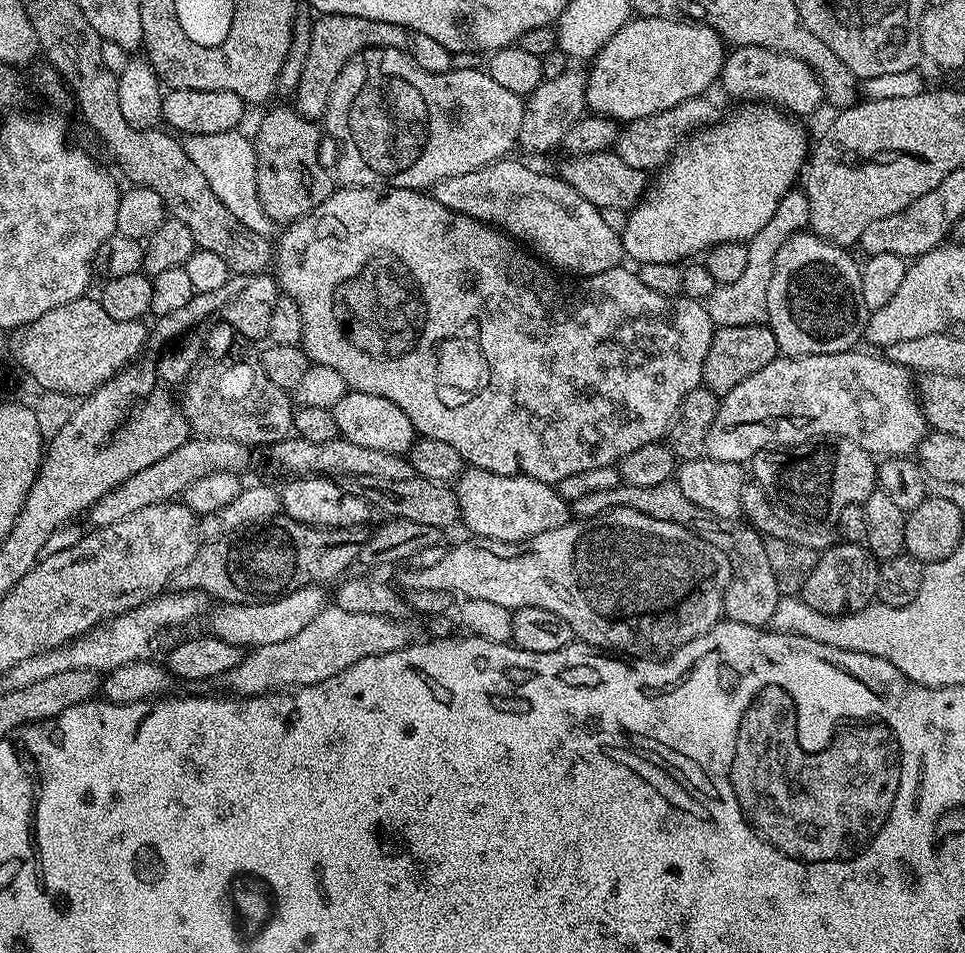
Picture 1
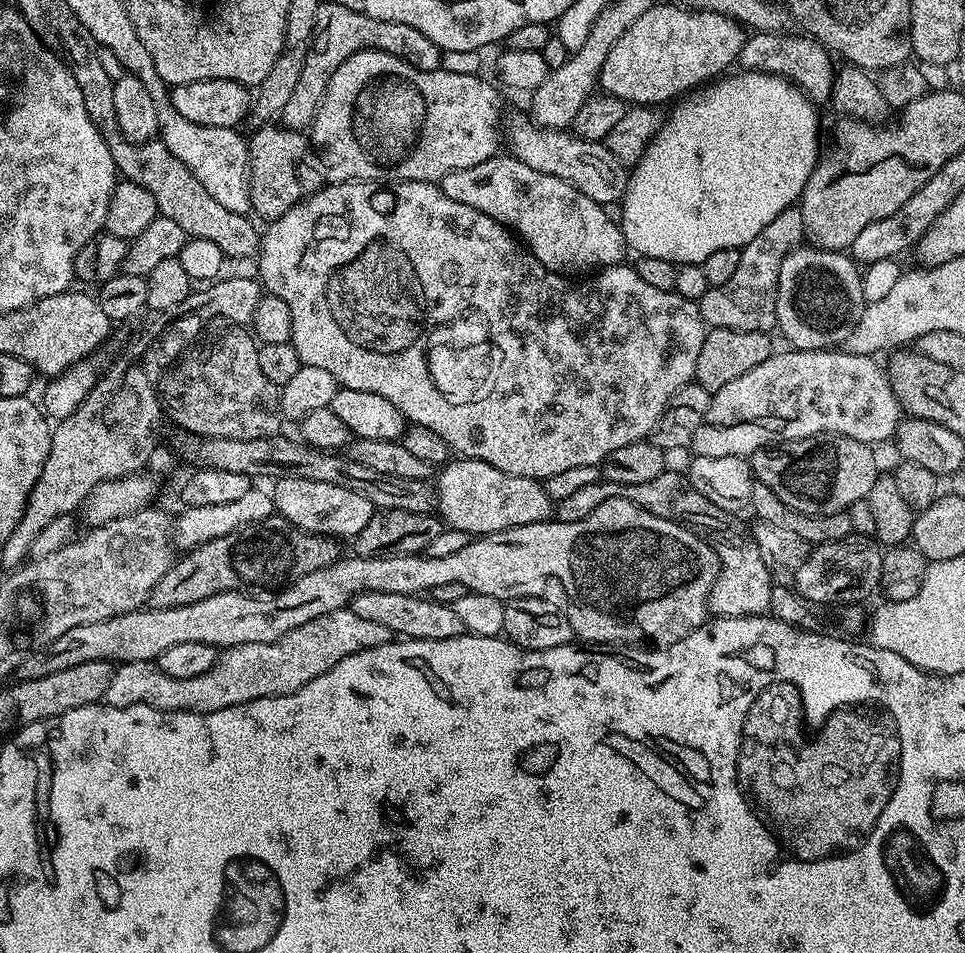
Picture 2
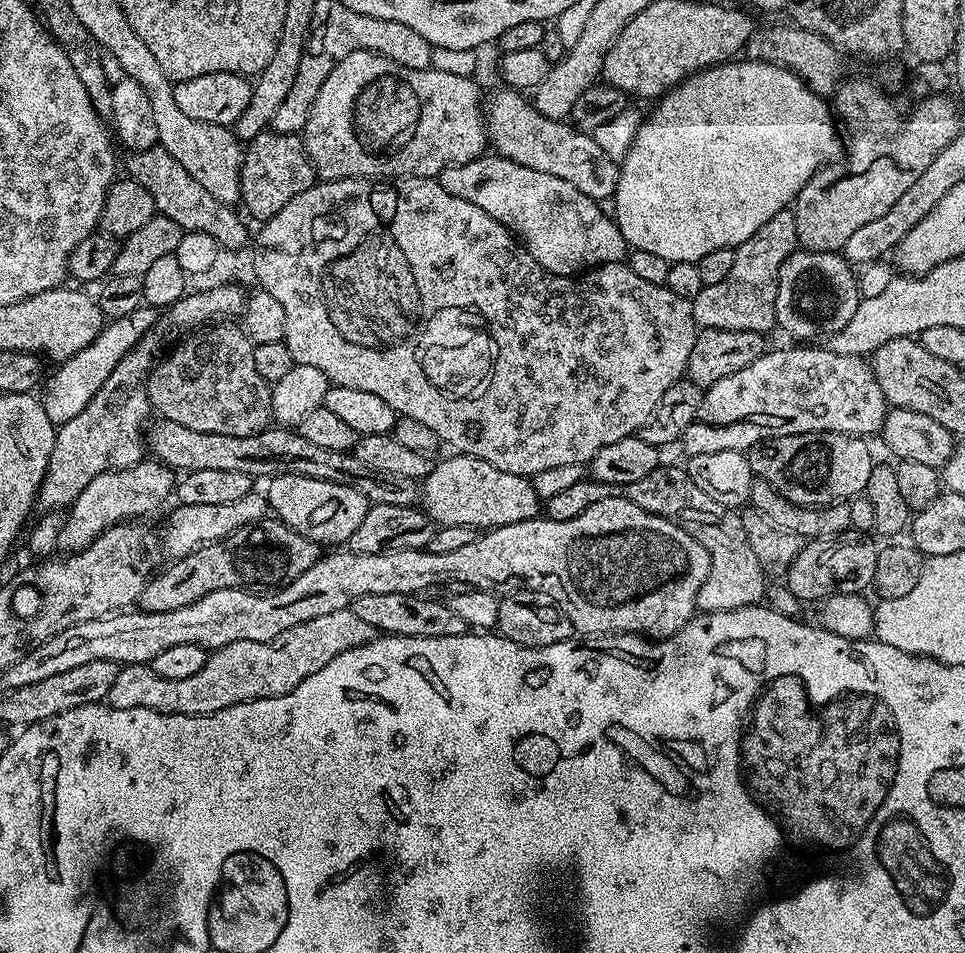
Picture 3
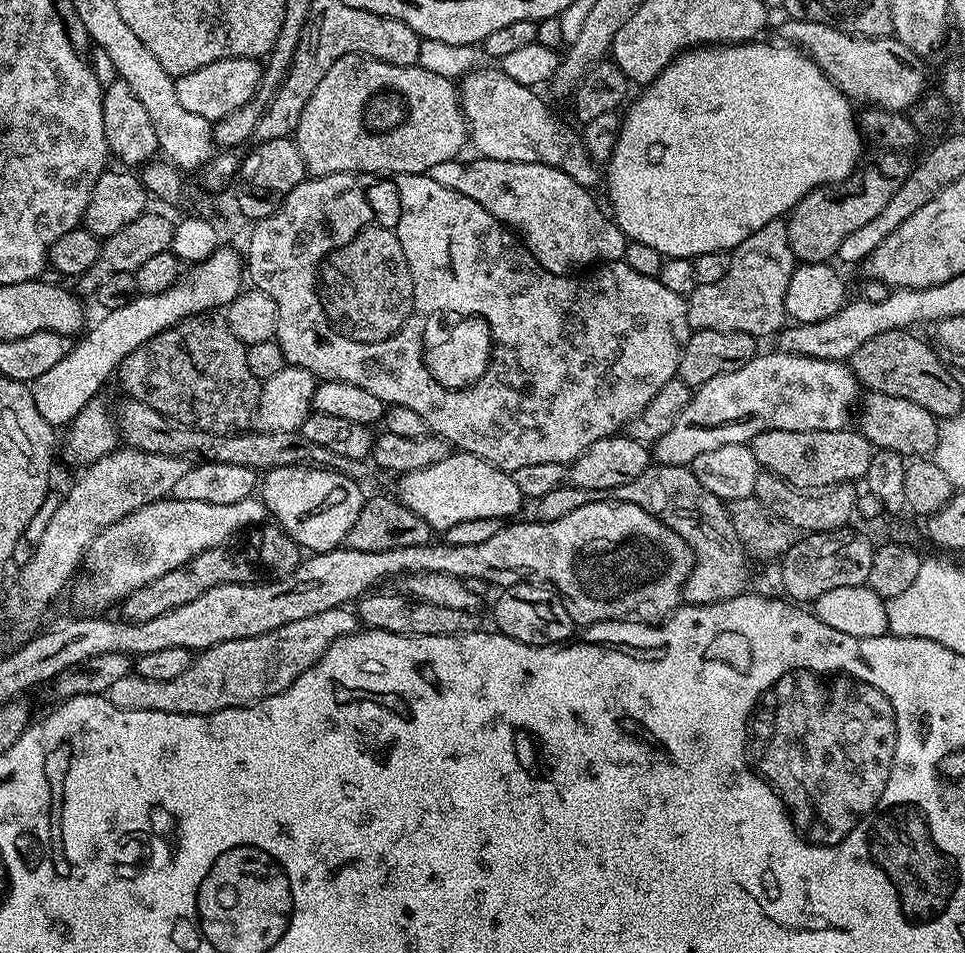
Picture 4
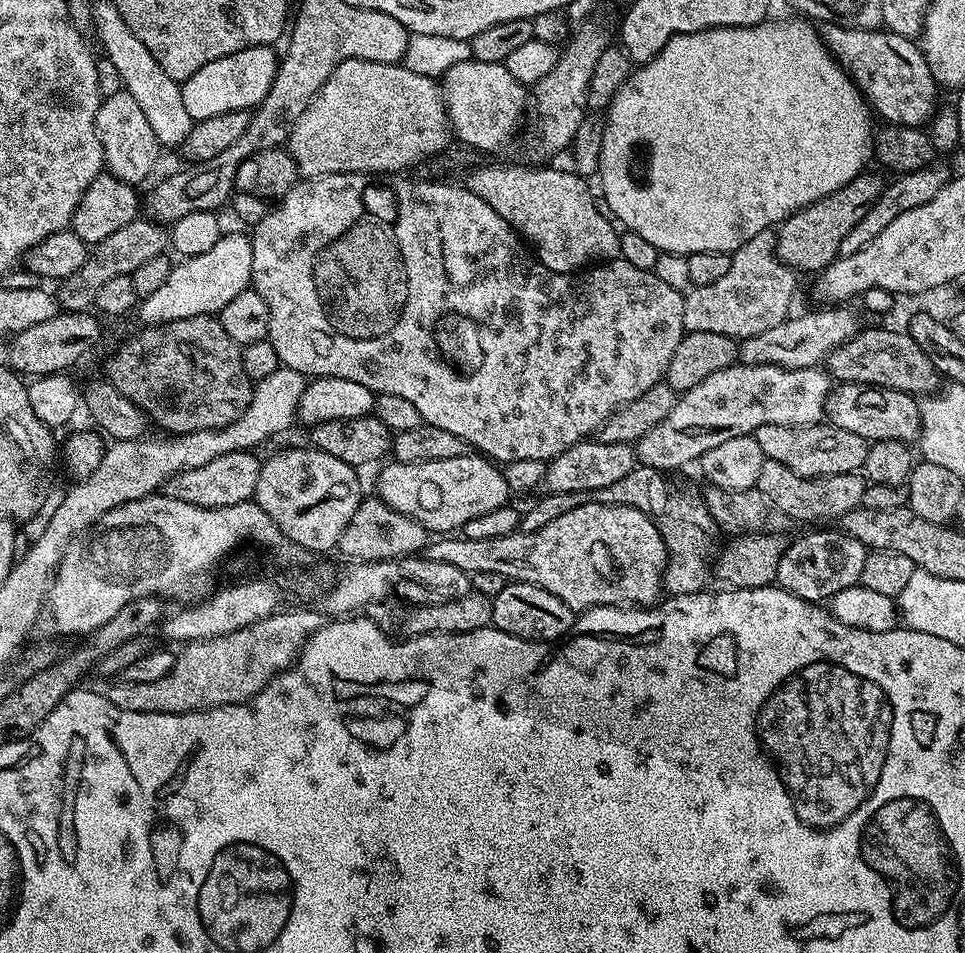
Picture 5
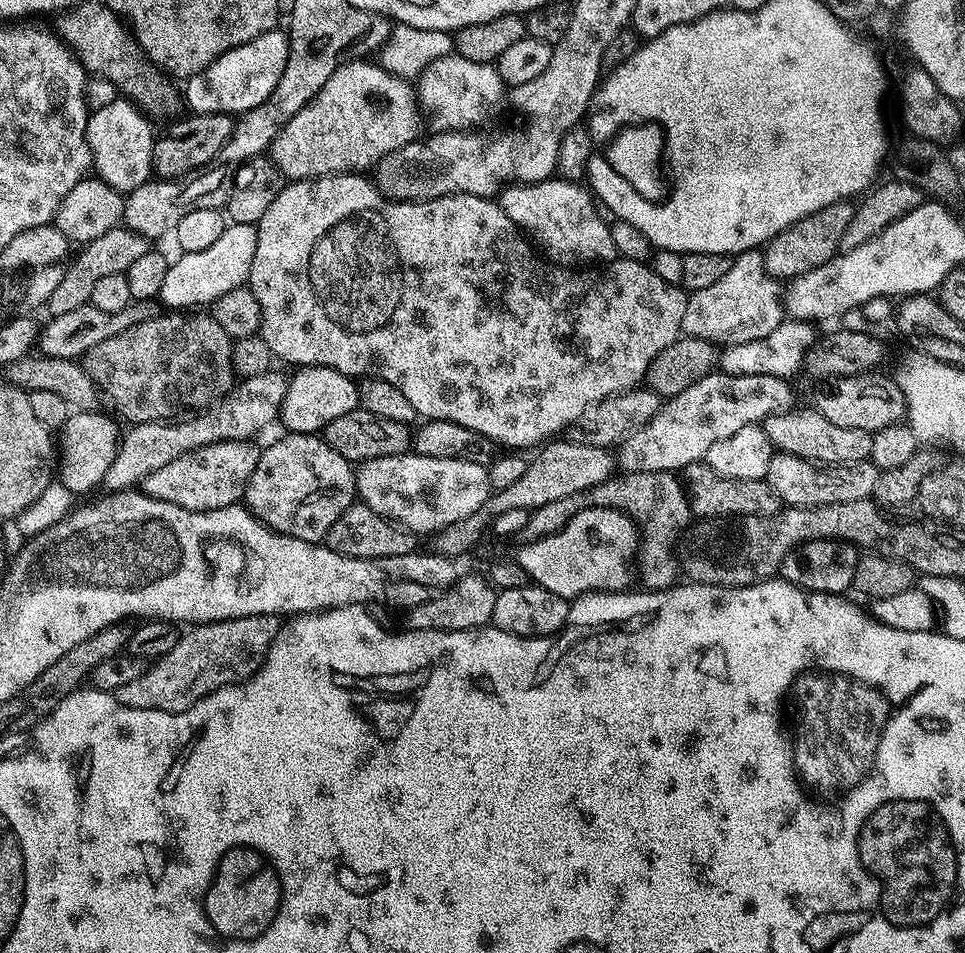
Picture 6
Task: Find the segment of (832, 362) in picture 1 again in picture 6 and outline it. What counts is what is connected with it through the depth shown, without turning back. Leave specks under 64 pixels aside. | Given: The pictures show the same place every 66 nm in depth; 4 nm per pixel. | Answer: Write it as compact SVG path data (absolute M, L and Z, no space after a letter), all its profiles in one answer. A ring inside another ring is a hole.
M722 371L710 373L706 378L694 382L694 386L689 386L687 390L682 390L682 394L667 397L661 403L658 414L642 426L642 430L634 430L625 440L618 445L618 464L626 472L674 472L679 473L688 467L703 461L706 450L714 446L714 442L722 442L722 438L730 438L742 426L751 424L763 425L767 416L773 416L779 412L791 412L796 400L792 393L791 383L782 378L774 378L766 374L750 374L749 376L735 376Z

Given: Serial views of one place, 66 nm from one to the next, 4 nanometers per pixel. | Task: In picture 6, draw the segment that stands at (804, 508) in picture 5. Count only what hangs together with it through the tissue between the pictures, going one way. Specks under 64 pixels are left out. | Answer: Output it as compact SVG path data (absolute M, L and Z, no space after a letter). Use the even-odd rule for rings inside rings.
M773 451L766 479L781 505L789 508L817 508L869 499L877 475L878 469L869 459L859 460L853 464L817 466L797 456Z

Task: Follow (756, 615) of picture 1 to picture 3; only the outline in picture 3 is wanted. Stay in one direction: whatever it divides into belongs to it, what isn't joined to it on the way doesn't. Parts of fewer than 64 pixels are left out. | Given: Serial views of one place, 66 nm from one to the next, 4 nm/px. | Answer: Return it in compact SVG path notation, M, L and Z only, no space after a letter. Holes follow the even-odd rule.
M661 466L646 474L646 478L638 478L638 482L629 484L607 484L591 478L579 480L546 502L547 519L578 518L578 514L602 498L626 498L642 510L674 522L674 526L686 530L686 534L706 546L712 559L712 572L706 582L702 582L702 590L698 590L696 607L700 612L738 610L759 604L765 599L766 573L758 562L754 549L750 547L750 538L746 538L743 515L737 509L722 506L722 502L714 502L710 494L704 493L700 487L694 486L694 482L690 482L690 474L683 467Z

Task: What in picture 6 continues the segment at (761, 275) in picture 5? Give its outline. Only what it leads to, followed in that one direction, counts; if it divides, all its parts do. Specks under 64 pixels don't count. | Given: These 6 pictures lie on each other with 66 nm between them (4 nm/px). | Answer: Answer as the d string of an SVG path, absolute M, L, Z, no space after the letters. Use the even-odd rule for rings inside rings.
M760 250L741 252L733 259L730 270L714 282L714 286L706 286L706 290L688 292L686 314L682 314L681 333L685 336L702 338L717 346L727 346L738 342L754 342L754 338L766 338L770 330L774 330L786 319L786 309L782 299L782 284L776 277L764 269L764 253Z

